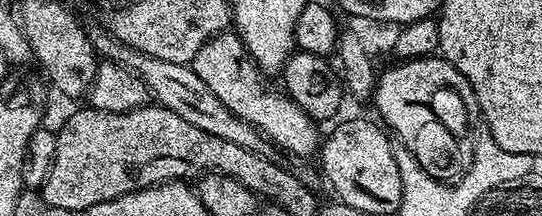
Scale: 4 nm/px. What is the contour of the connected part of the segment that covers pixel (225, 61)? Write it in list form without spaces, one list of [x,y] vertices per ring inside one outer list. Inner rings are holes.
[[[222,32],[207,41],[195,52],[191,63],[196,76],[207,84],[219,98],[235,114],[245,122],[249,122],[260,130],[266,138],[284,151],[286,155],[294,154],[295,159],[305,160],[308,154],[316,155],[319,150],[318,123],[303,113],[289,95],[284,92],[276,94],[273,90],[265,90],[262,71],[257,69],[256,62],[250,58],[240,36],[235,32]]]

